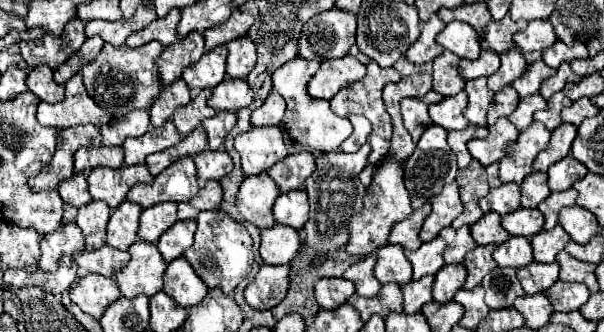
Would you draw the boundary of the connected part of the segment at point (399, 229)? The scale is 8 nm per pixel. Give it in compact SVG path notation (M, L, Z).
M425 202L425 206L419 208L419 210L415 210L407 220L397 222L397 224L391 228L389 244L399 244L399 246L403 246L405 250L415 252L415 250L421 246L419 230L421 230L425 218L429 216L429 210L431 210L431 204Z

